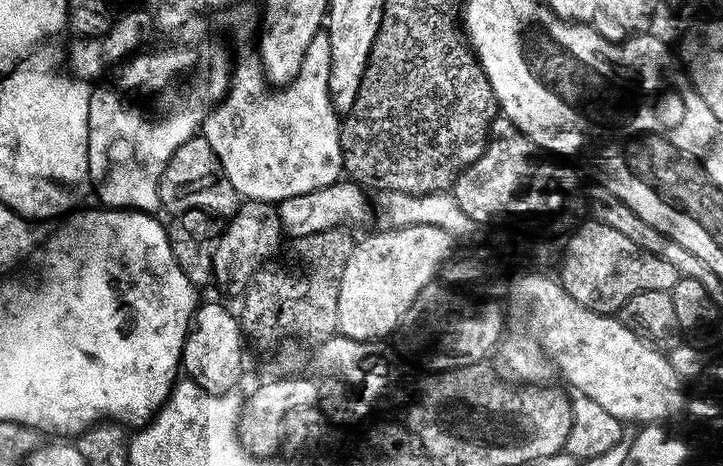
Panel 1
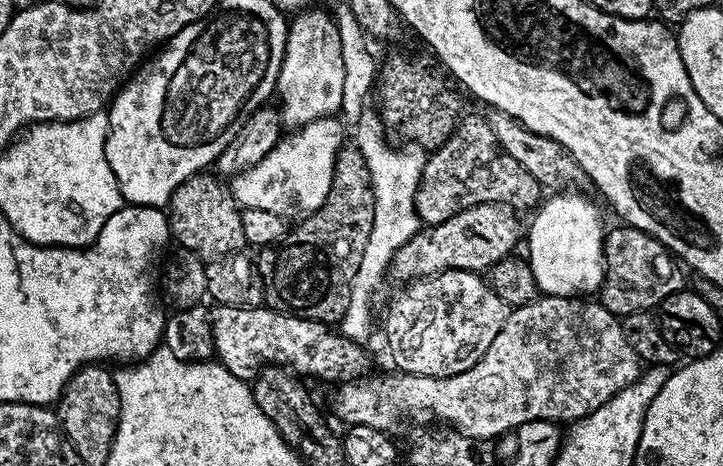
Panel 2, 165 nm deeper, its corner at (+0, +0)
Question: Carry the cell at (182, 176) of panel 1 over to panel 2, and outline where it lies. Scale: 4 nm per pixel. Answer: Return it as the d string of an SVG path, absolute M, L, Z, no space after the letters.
M197 174L186 178L186 182L173 190L166 205L170 236L179 247L189 248L200 257L230 256L239 253L243 249L240 247L248 244L246 234L242 234L241 209L233 198L229 185L221 182L215 175L208 175Z

